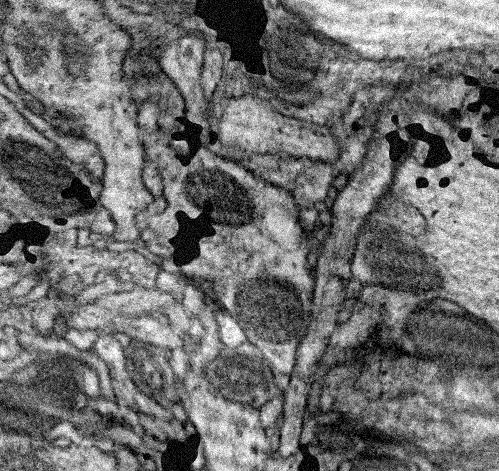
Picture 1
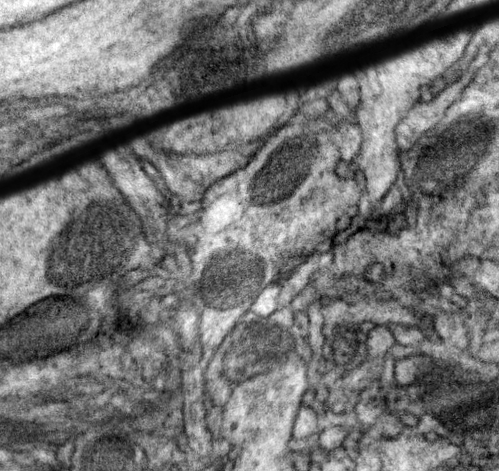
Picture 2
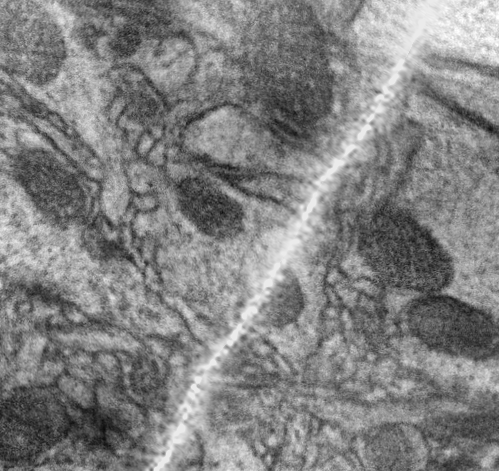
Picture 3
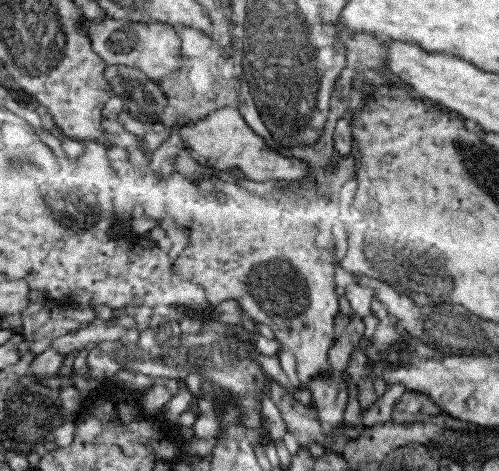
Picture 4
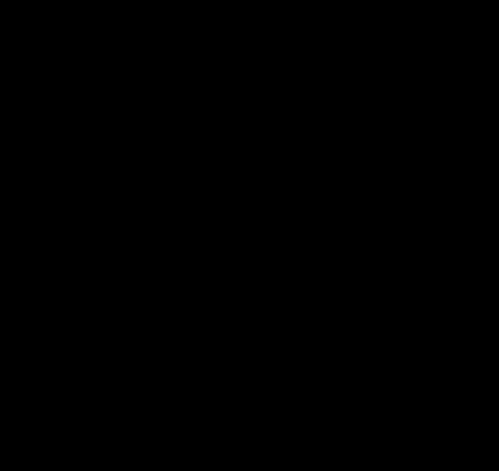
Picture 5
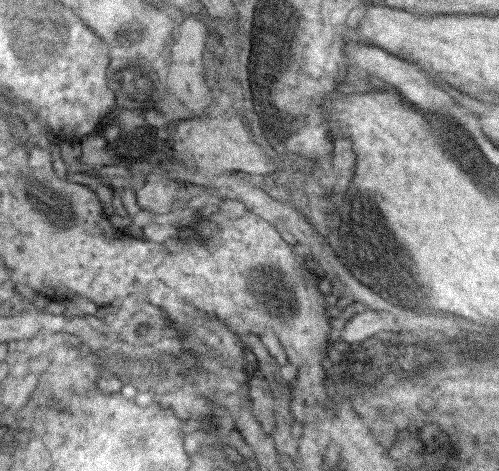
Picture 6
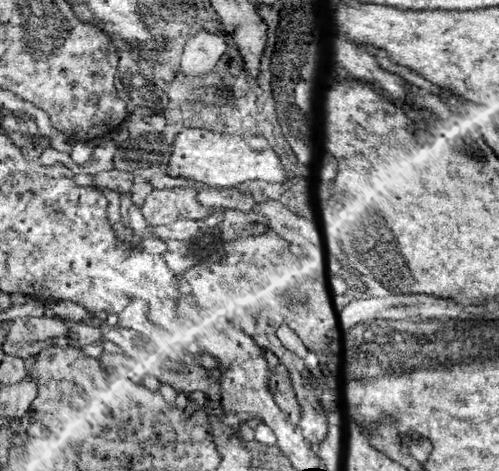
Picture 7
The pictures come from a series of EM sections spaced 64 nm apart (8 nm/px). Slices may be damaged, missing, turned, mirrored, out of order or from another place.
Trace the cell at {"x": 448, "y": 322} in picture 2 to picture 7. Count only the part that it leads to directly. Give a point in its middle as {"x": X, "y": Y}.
{"x": 13, "y": 402}

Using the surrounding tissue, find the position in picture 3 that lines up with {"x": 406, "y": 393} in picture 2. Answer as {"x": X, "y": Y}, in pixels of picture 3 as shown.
{"x": 85, "y": 418}

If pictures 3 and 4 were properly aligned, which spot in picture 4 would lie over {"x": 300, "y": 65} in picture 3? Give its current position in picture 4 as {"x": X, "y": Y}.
{"x": 288, "y": 60}

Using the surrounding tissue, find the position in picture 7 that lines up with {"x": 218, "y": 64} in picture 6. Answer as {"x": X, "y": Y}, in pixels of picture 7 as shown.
{"x": 235, "y": 74}

